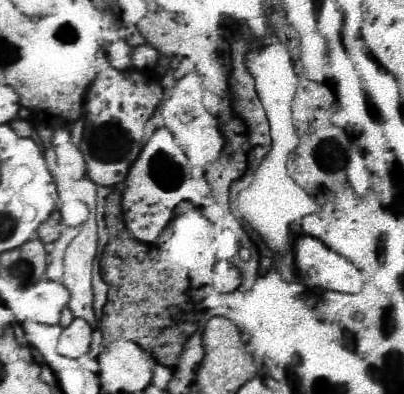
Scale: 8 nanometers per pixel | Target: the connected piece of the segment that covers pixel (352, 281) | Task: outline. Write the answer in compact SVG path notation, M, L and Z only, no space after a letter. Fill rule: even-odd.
M301 236L295 240L295 268L309 288L343 294L361 292L361 272L317 238Z

